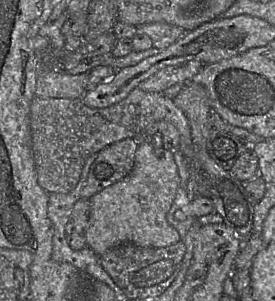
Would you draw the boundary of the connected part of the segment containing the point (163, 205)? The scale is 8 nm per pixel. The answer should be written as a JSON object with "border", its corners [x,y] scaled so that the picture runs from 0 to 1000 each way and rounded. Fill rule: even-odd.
{"border":[[[513,475],[491,505],[476,571],[324,658],[324,748],[302,777],[316,821],[367,847],[462,804],[509,821],[585,824],[658,801],[665,787],[607,731],[647,625],[665,621],[629,498],[575,495],[549,475]]]}

